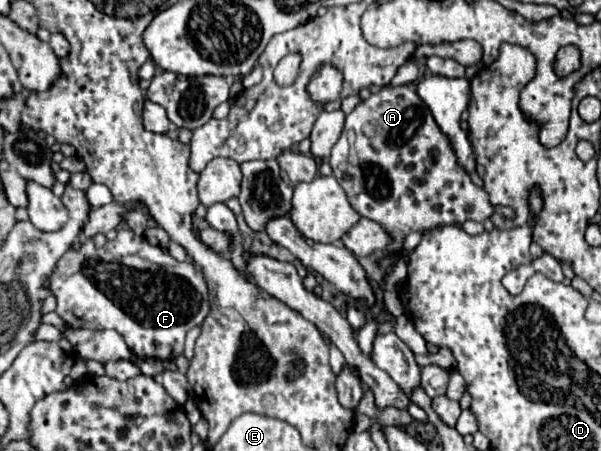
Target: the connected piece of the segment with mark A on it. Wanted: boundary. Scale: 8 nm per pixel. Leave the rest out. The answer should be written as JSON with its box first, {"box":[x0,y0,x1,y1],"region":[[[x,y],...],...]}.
{"box":[329,86,495,262],"region":[[[385,86],[381,94],[371,94],[369,100],[359,102],[345,118],[343,134],[331,150],[329,164],[355,212],[381,224],[381,228],[391,236],[385,252],[393,262],[401,256],[403,240],[409,232],[425,232],[445,224],[463,224],[465,220],[485,222],[495,214],[495,206],[489,202],[487,192],[477,188],[469,174],[459,168],[451,142],[435,124],[429,108],[409,86]]]}

